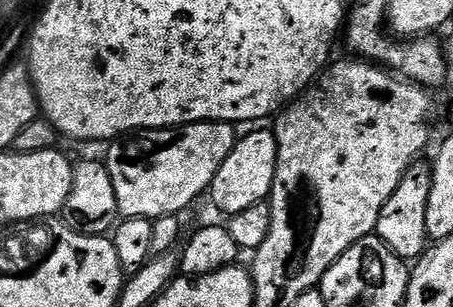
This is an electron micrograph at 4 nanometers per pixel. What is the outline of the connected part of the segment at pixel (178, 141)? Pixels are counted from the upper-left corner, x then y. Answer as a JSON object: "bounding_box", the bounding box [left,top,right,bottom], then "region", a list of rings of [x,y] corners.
{"bounding_box":[103,122,234,220],"region":[[[192,122],[189,126],[168,130],[146,130],[138,137],[141,139],[131,143],[126,150],[117,146],[121,144],[110,145],[109,155],[104,155],[103,161],[109,167],[111,184],[115,184],[118,215],[122,219],[150,220],[180,215],[181,210],[208,191],[221,161],[231,152],[234,139],[221,134],[221,130],[220,122]]]}

